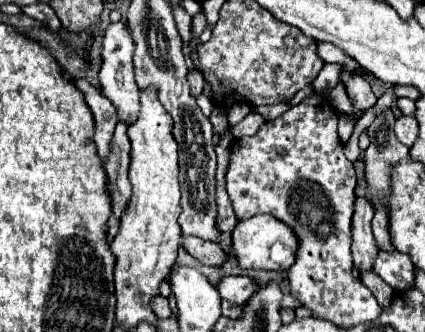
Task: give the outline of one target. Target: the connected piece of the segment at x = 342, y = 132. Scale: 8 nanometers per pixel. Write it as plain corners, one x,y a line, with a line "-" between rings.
340,115
338,117
338,135
340,135
342,141
348,141
350,139
352,129
354,129
354,121
348,119
348,117
344,117
344,115

